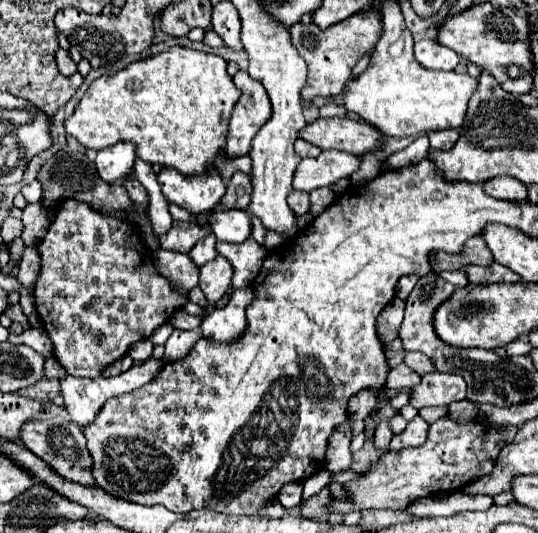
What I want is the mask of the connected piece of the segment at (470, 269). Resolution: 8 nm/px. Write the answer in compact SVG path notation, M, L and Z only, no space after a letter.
M493 262L489 266L463 266L461 272L467 274L467 280L471 286L477 284L491 284L491 282L521 282L521 276L511 272L509 268L501 266L499 262Z

